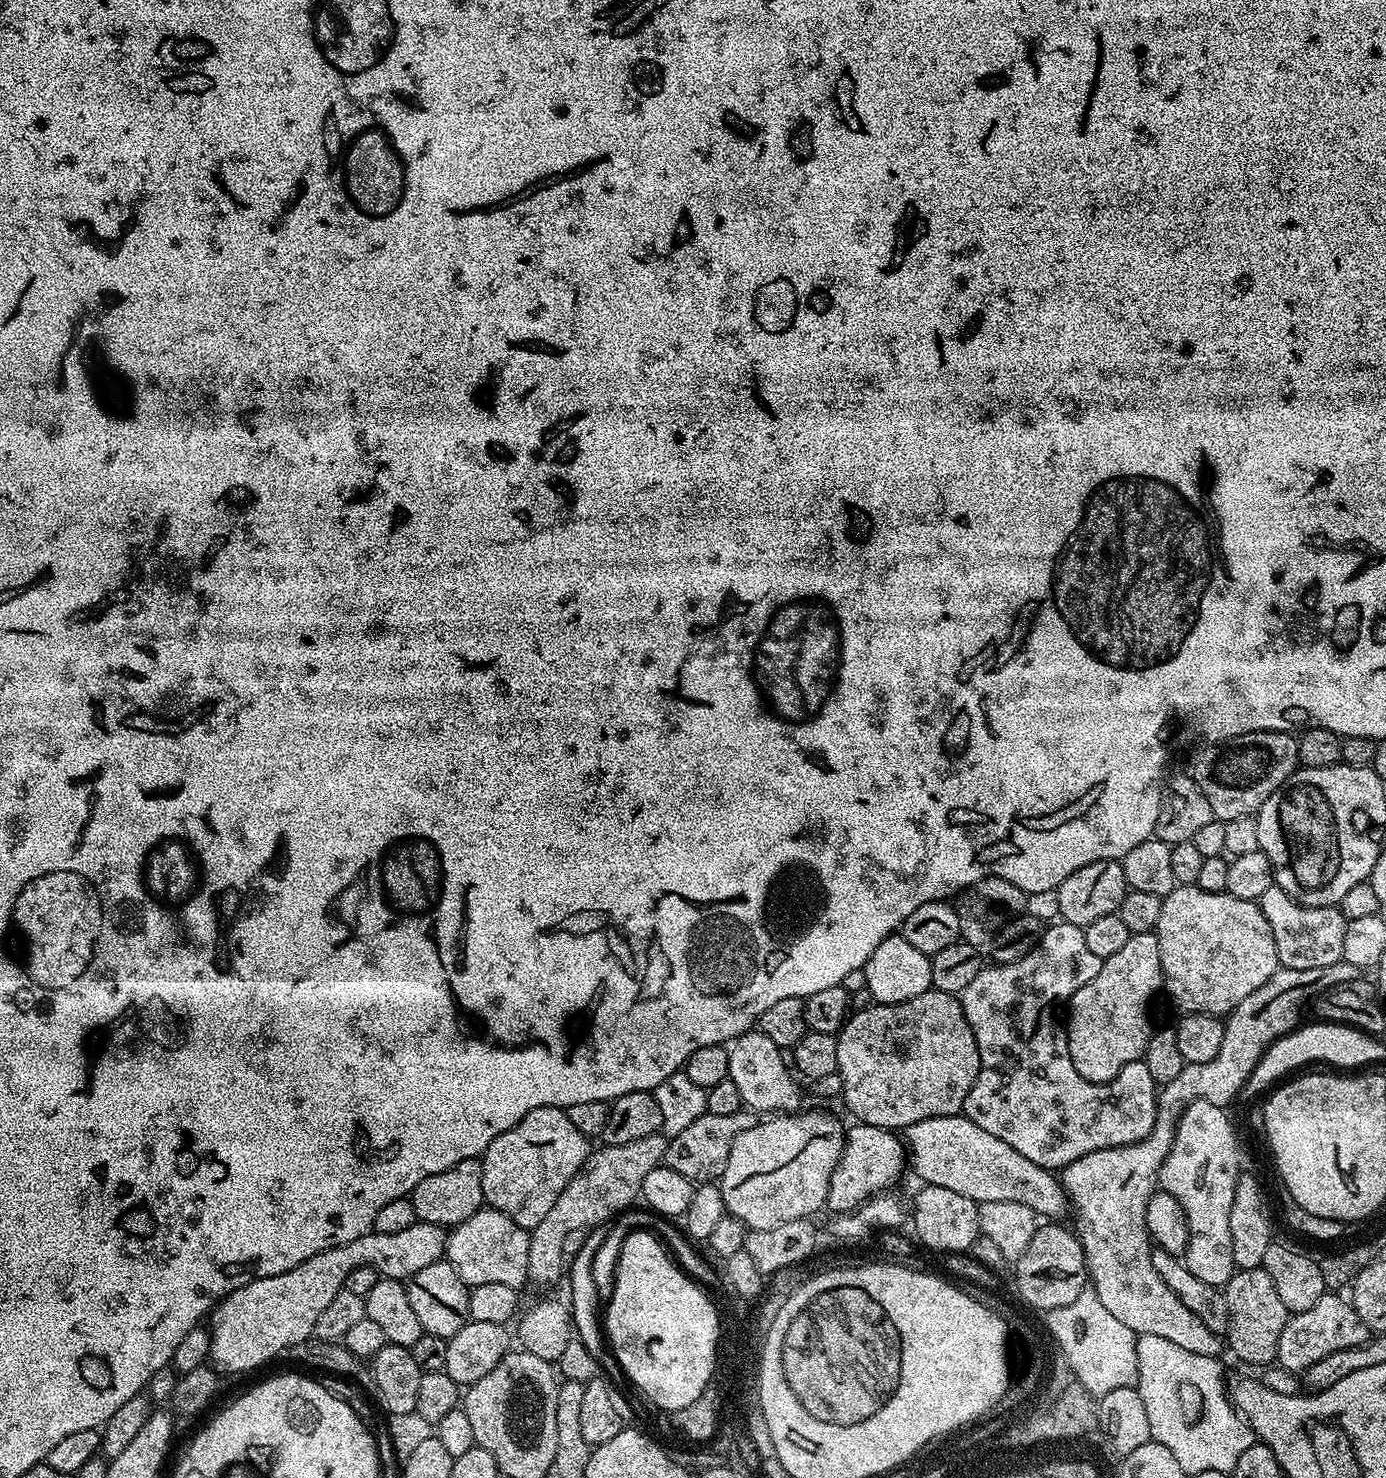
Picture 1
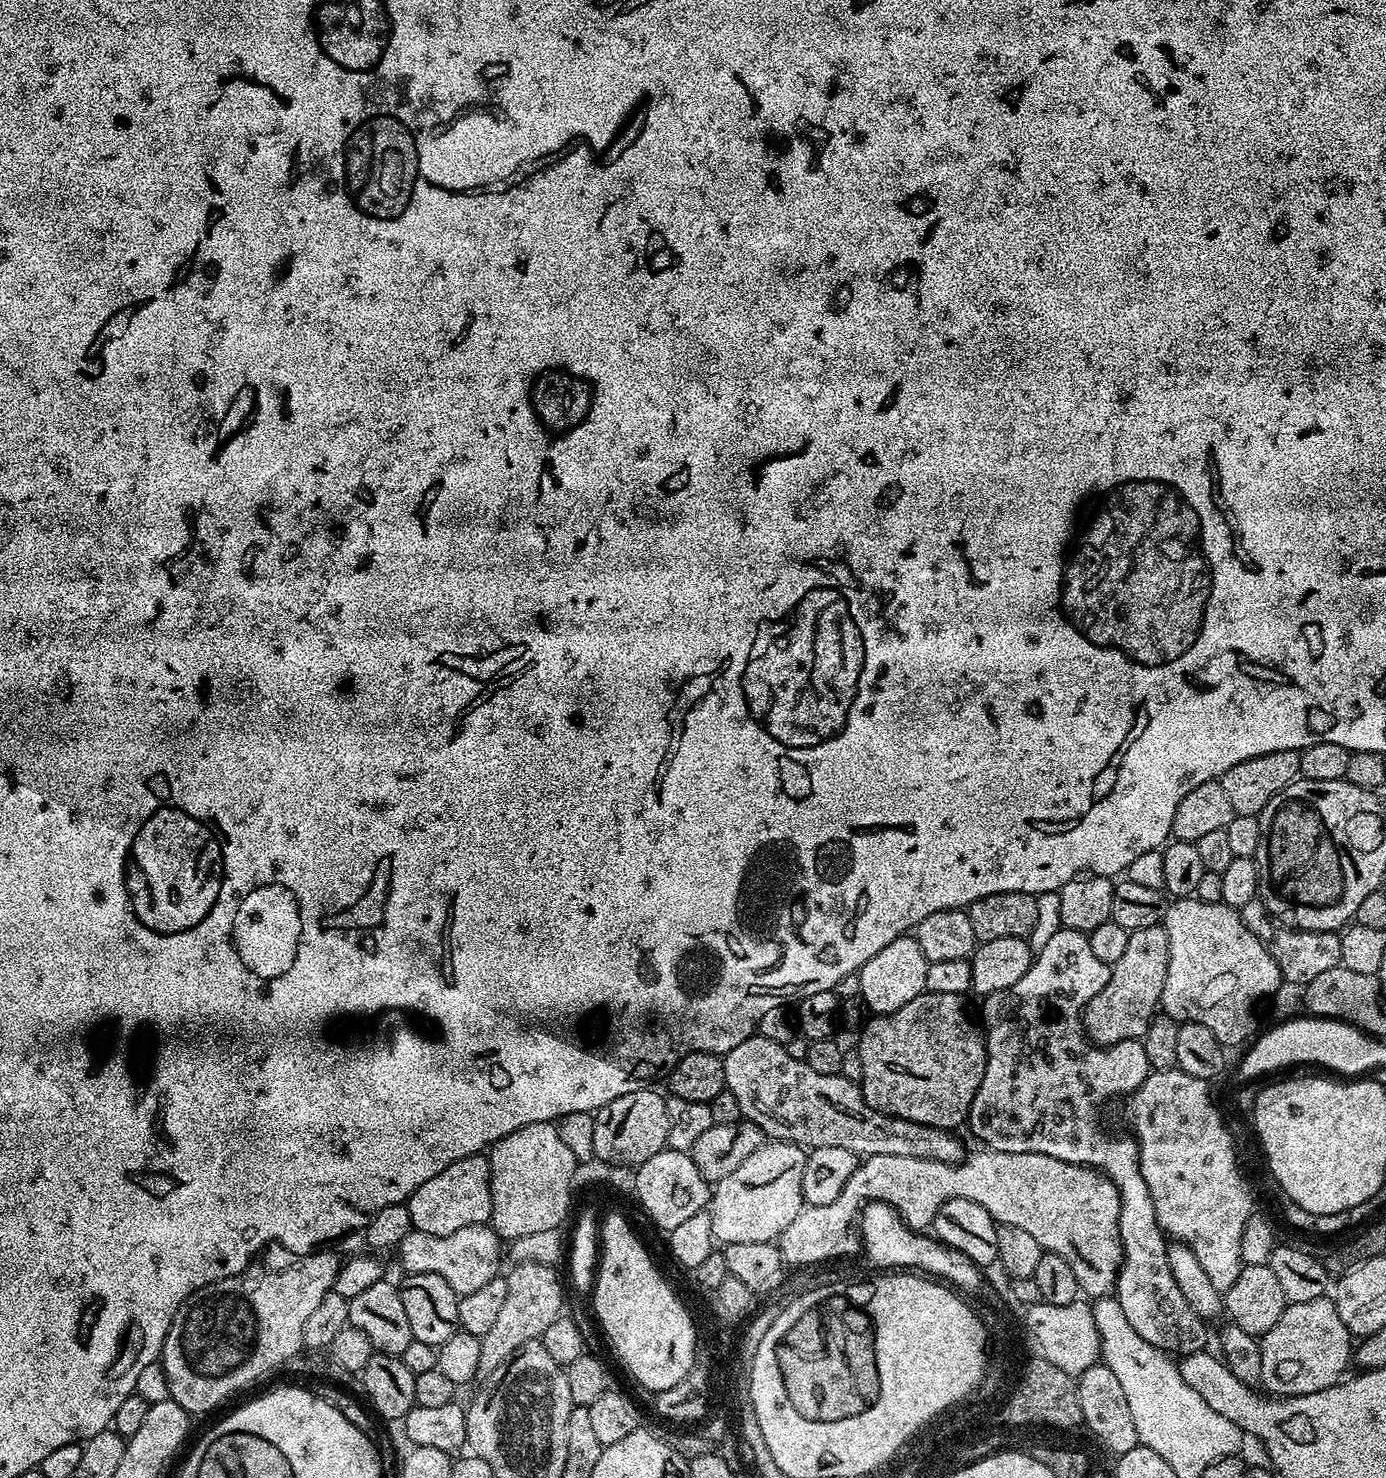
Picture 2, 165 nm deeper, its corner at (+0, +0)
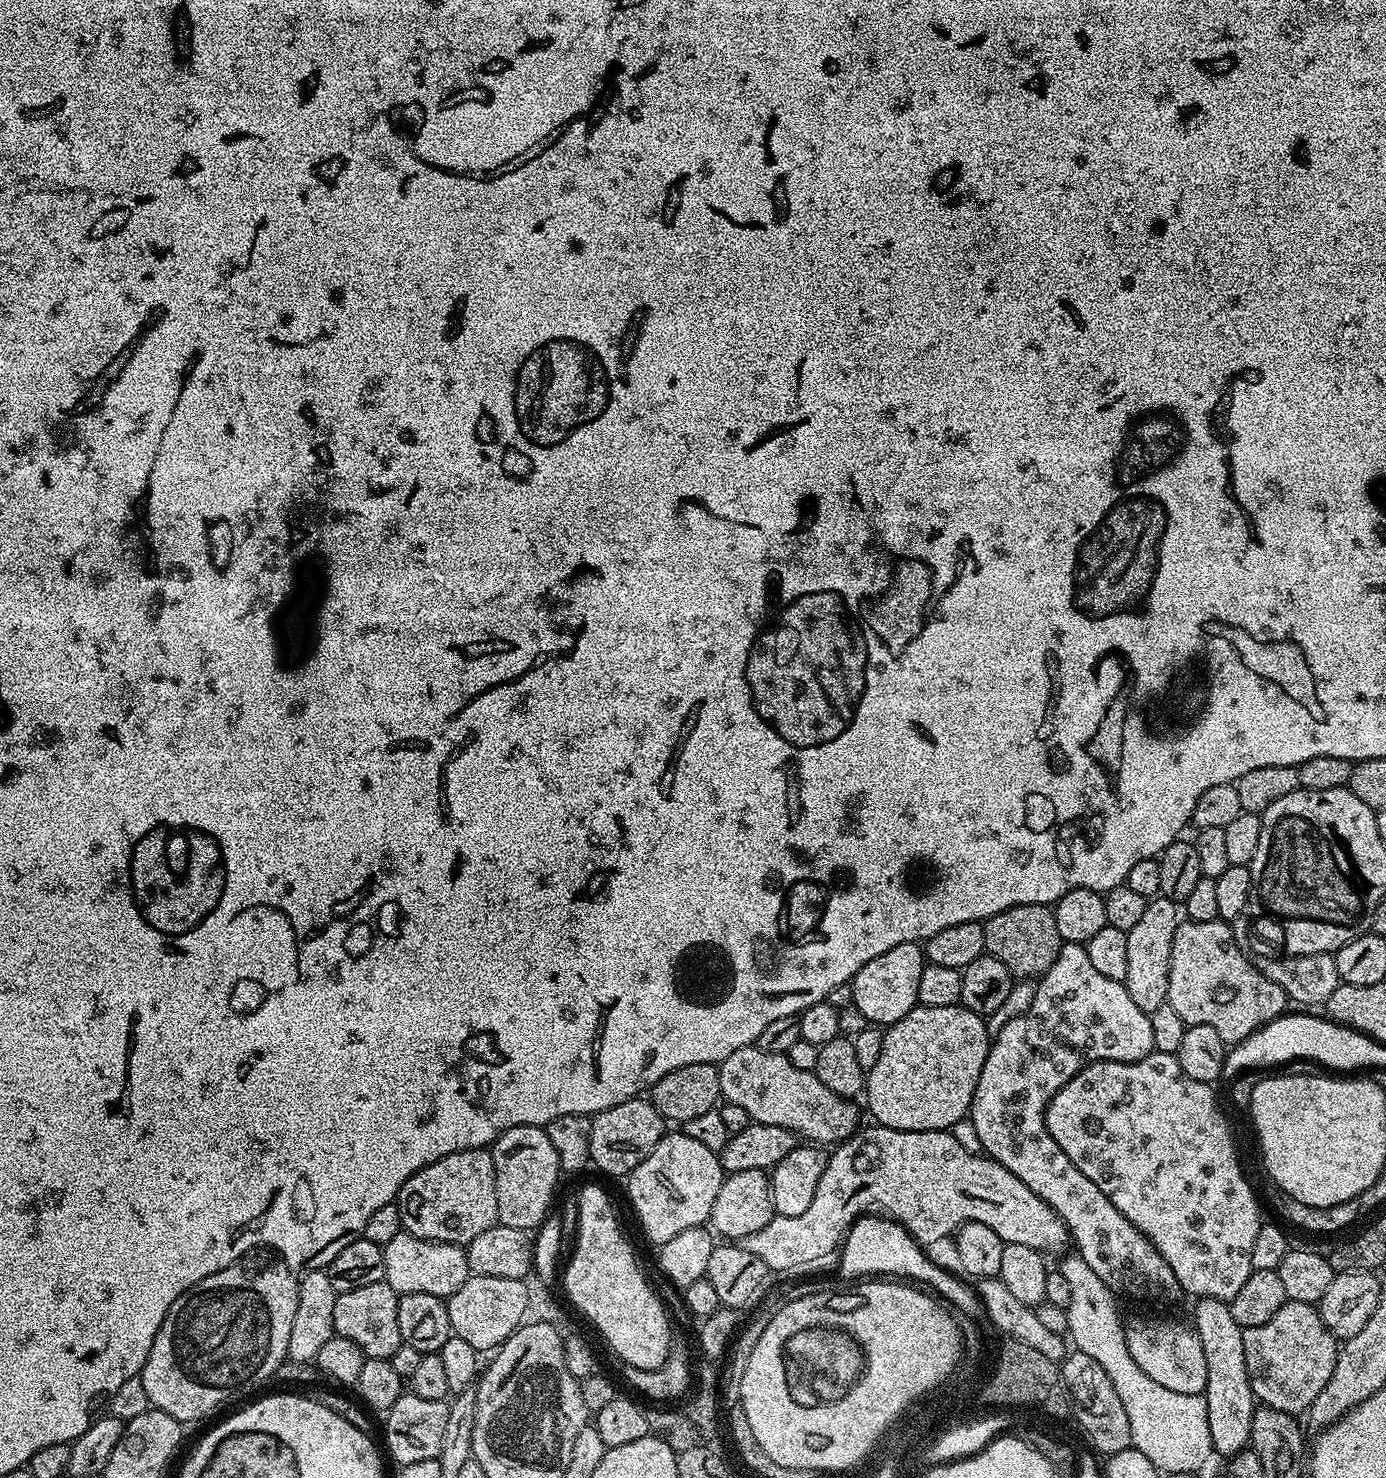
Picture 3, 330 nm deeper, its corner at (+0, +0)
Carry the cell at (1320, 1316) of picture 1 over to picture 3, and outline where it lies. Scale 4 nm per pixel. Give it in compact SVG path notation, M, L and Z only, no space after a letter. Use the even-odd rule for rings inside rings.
M1289 1300L1282 1306L1282 1310L1278 1310L1278 1314L1274 1314L1274 1318L1270 1318L1270 1322L1262 1322L1262 1326L1244 1329L1242 1346L1246 1350L1246 1370L1253 1397L1265 1408L1293 1414L1307 1413L1314 1398L1322 1394L1322 1386L1330 1382L1330 1374L1334 1374L1338 1341L1330 1334L1330 1330L1326 1330L1320 1317L1320 1309L1315 1304Z

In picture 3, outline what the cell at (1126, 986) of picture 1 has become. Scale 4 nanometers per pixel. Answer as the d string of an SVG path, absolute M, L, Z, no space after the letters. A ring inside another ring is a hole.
M1164 896L1149 899L1146 914L1130 931L1126 938L1126 955L1129 956L1126 966L1124 988L1134 998L1134 1006L1143 1012L1152 1013L1158 1010L1168 998L1168 975L1170 974L1170 950L1174 946L1174 934L1178 923L1178 904Z

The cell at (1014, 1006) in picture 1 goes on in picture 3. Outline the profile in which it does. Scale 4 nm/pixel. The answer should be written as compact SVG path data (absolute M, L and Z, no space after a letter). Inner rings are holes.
M1061 943L1058 958L1054 958L1050 970L1039 977L1030 1010L1010 1018L1010 1022L1006 1022L989 1043L986 1066L982 1066L972 1099L970 1119L978 1130L981 1149L1006 1166L1010 1174L1022 1178L1038 1198L1056 1211L1068 1228L1074 1248L1076 1244L1075 1251L1117 1297L1129 1296L1132 1300L1149 1300L1152 1304L1172 1304L1182 1296L1182 1289L1166 1258L1162 1258L1156 1247L1129 1222L1126 1214L1122 1214L1122 1210L1118 1210L1118 1206L1114 1206L1110 1198L1106 1198L1106 1194L1102 1194L1102 1190L1098 1190L1098 1186L1094 1186L1094 1182L1090 1182L1090 1178L1070 1162L1070 1158L1066 1158L1062 1146L1058 1146L1049 1134L1044 1117L1054 1094L1058 1094L1058 1090L1062 1090L1062 1086L1066 1086L1066 1082L1070 1082L1070 1078L1074 1078L1074 1074L1087 1064L1099 1060L1134 1062L1146 1058L1153 1050L1154 1030L1150 1030L1149 1013L1134 1006L1134 998L1130 998L1121 981L1105 978L1092 965L1084 945Z

